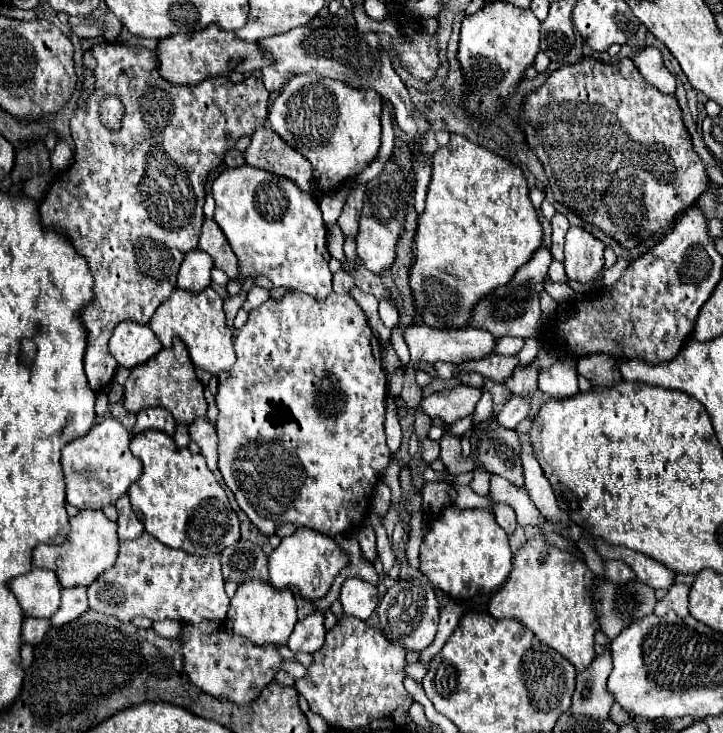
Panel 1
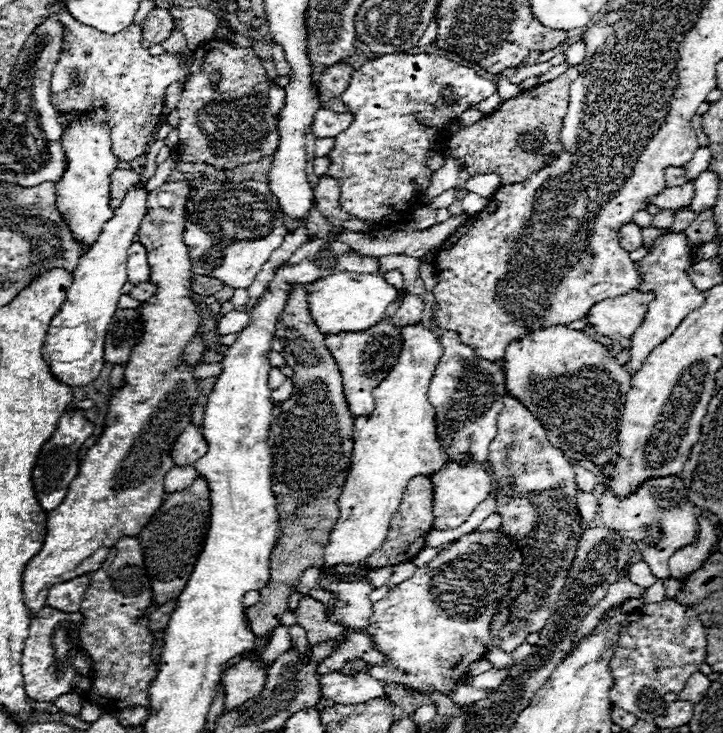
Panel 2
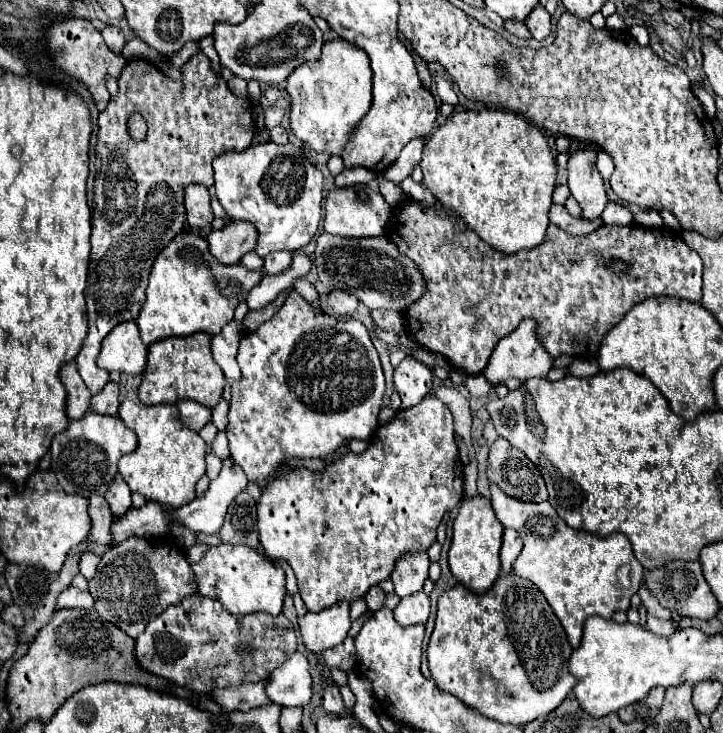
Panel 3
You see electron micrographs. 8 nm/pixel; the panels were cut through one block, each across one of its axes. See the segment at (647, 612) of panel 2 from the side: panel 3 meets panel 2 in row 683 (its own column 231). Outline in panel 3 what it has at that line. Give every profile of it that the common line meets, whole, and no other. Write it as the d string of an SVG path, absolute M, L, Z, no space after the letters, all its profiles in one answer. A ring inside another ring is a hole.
M194 594L182 600L180 604L172 604L154 620L150 620L142 636L136 638L136 658L138 664L144 666L144 670L168 678L182 688L194 692L212 692L218 688L228 688L268 678L270 672L278 668L278 664L284 664L296 652L296 644L298 640L294 626L284 614L270 616L266 612L258 612L248 616L234 616L218 600Z

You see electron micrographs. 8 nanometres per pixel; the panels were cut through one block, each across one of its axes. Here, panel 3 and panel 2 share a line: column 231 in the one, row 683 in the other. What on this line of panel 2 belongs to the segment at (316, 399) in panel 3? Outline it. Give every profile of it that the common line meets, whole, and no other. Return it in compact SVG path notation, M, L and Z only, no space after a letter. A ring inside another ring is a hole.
M470 532L462 536L454 546L446 548L438 558L418 568L416 574L402 584L390 588L388 596L380 602L374 602L374 612L364 628L364 634L370 636L374 648L382 650L392 658L390 666L368 666L370 674L384 682L400 682L410 690L440 690L442 694L452 694L452 686L462 680L468 672L468 666L484 656L484 646L494 642L490 634L490 620L494 608L502 594L508 592L512 576L522 568L522 556L518 546L504 536L502 532ZM480 598L480 610L474 612L470 602Z

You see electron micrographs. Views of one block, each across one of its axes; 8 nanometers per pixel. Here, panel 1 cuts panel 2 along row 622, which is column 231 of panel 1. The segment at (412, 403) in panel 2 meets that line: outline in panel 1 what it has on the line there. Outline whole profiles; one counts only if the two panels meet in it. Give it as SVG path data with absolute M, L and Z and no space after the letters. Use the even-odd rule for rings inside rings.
M210 286L200 294L192 294L192 292L176 288L172 292L172 296L154 312L148 326L158 336L158 340L162 342L164 348L170 348L172 338L178 336L186 344L196 368L202 368L210 374L218 374L222 370L232 368L236 362L232 332L226 326L222 302L224 300Z

